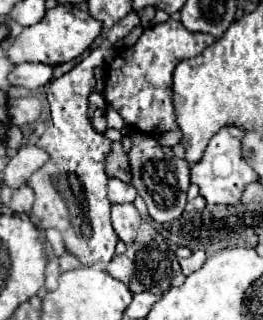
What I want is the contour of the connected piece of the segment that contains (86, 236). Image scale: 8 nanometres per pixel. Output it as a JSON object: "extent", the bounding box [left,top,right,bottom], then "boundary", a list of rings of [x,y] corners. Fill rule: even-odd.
{"extent":[27,44,117,266],"boundary":[[[101,44],[91,50],[71,72],[53,80],[47,90],[51,120],[43,136],[37,140],[37,146],[49,154],[49,160],[39,168],[27,186],[35,192],[33,214],[43,228],[43,210],[47,212],[49,226],[57,226],[63,232],[65,248],[83,264],[93,266],[97,262],[111,262],[115,254],[117,234],[111,226],[111,204],[107,200],[107,174],[105,158],[111,150],[111,140],[99,134],[89,122],[89,92],[95,88],[95,66],[107,66],[115,58],[111,44]],[[69,212],[69,218],[67,218]]]}

